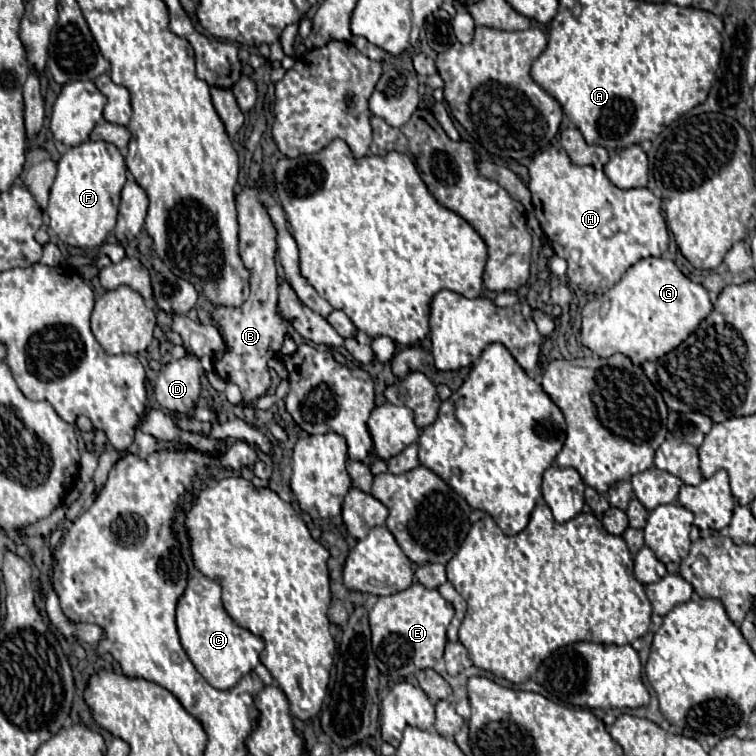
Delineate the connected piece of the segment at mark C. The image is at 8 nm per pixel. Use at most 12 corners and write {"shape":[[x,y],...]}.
{"shape":[[200,575],[176,607],[196,671],[234,687],[264,641],[238,627],[222,587]]}

